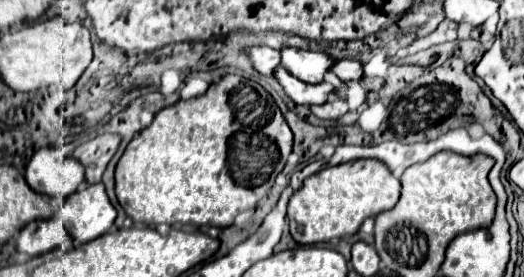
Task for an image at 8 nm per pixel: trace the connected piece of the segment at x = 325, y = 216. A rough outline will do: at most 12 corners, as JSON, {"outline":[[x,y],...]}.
{"outline":[[378,159],[328,167],[288,203],[300,245],[354,235],[392,209],[400,178]]}

